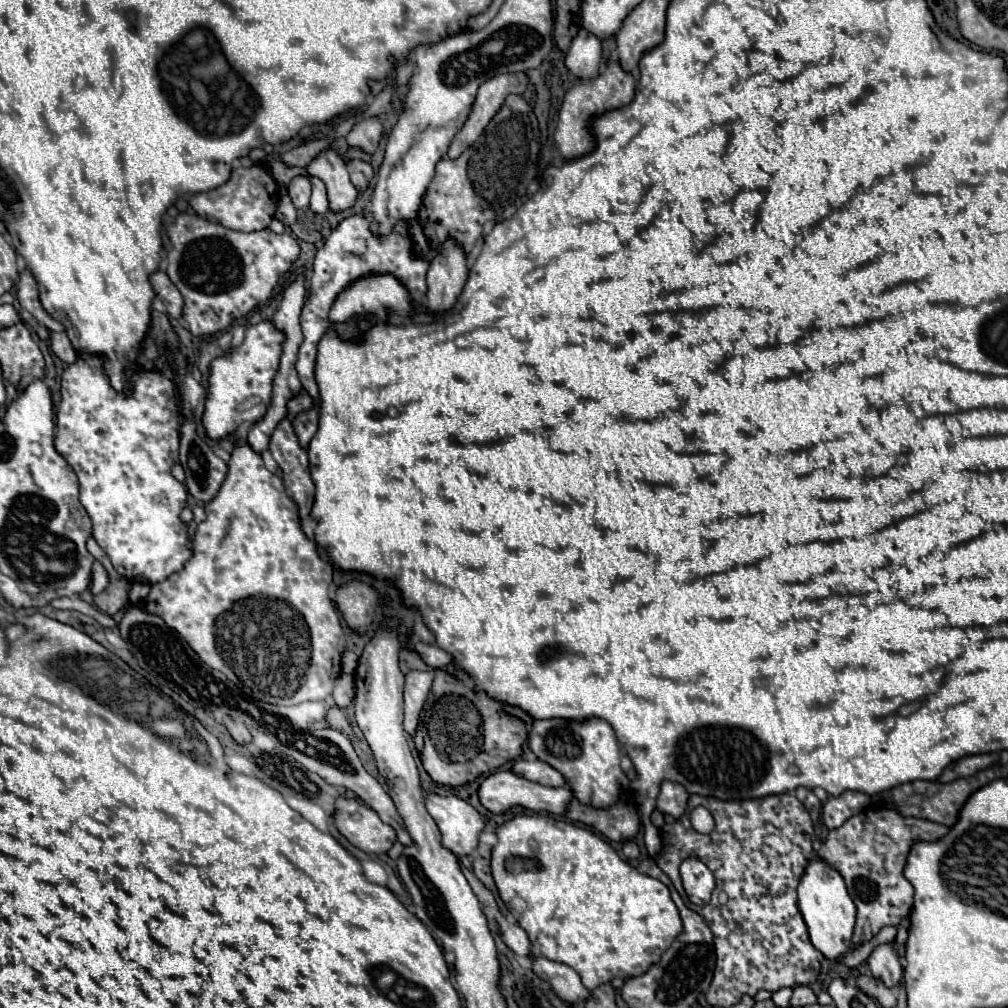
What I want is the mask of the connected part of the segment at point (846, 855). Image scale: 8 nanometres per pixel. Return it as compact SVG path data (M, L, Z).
M868 807L860 815L850 817L842 827L828 833L828 839L820 847L818 855L840 871L858 909L852 935L854 945L868 943L884 925L898 927L900 921L912 911L914 887L904 877L908 853L914 843L938 841L938 837L946 837L946 833L948 827L944 825L914 817L902 817L896 811L884 807Z

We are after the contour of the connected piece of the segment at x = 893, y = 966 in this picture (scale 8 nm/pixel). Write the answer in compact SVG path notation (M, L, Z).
M882 943L876 949L872 949L868 957L868 967L872 975L886 985L898 985L902 977L902 967L898 961L898 953L892 943Z

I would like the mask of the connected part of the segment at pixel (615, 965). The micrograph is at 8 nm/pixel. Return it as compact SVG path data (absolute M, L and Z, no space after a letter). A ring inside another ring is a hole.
M514 815L512 819L508 819L506 823L502 823L498 829L496 829L496 837L498 837L498 843L492 847L492 877L494 877L494 881L496 881L496 887L498 887L498 895L500 895L500 899L504 901L504 905L508 907L508 911L516 917L516 921L518 921L518 925L528 933L528 939L530 939L530 943L532 943L532 953L534 955L542 955L542 957L546 957L546 959L550 959L550 961L558 961L558 963L564 963L564 965L568 965L568 967L572 967L578 975L580 975L580 979L582 979L582 983L584 983L584 987L586 989L596 989L598 985L602 985L602 983L608 983L610 979L616 979L616 977L620 977L620 979L630 979L630 977L638 977L638 975L642 975L642 973L646 973L646 969L650 967L650 965L654 965L654 963L658 963L660 961L660 957L662 957L662 953L672 945L672 941L674 941L674 937L678 937L678 933L682 933L682 919L680 919L680 915L678 915L678 909L676 909L676 905L674 905L674 901L670 899L670 891L668 891L668 887L664 885L664 883L660 883L658 879L654 879L654 877L648 877L648 875L644 875L644 873L640 873L638 869L634 869L632 865L628 865L626 861L622 861L620 859L620 855L604 841L604 839L600 839L596 833L592 833L592 831L588 831L588 829L584 829L584 827L578 827L578 825L574 825L574 823L570 823L570 821L564 821L564 819L556 819L556 817L550 817L550 815ZM534 849L536 849L536 857L540 859L540 861L544 861L544 863L540 863L536 857L514 857L514 855L534 855ZM514 901L524 901L522 903L522 909L514 909Z

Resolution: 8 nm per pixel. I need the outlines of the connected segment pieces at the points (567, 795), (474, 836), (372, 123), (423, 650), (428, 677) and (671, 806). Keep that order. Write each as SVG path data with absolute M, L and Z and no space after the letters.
M496 771L496 773L492 773L484 779L484 783L478 789L478 797L480 797L480 803L492 813L504 813L510 807L520 805L520 807L526 807L526 809L532 809L532 811L546 811L546 813L552 813L552 815L564 815L566 805L570 803L570 799L574 795L572 795L570 787L554 789L554 787L546 787L546 785L534 783L534 781L528 781L524 777L518 777L512 771Z
M426 793L424 797L426 811L438 825L442 845L454 855L470 855L478 845L478 835L484 829L480 813L466 801L456 795L436 795Z
M378 119L358 123L346 137L350 147L360 147L364 153L374 153L382 137L382 123Z
M416 643L416 651L424 659L424 663L430 665L430 667L434 667L434 669L446 669L450 663L454 663L454 659L450 657L450 653L446 653L444 649L440 649L436 645Z
M410 671L406 673L406 687L404 687L404 729L414 735L420 711L428 697L434 673L428 671Z
M664 781L660 787L656 809L662 813L668 813L672 817L680 817L686 811L686 805L688 805L686 789L672 781Z

